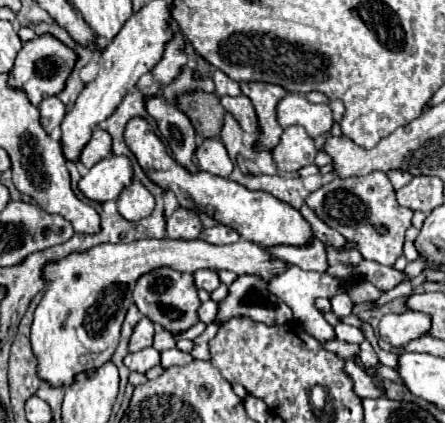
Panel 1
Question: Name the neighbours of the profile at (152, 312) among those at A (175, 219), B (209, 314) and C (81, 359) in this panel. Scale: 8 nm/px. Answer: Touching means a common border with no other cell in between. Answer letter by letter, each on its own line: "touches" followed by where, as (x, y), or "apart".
A: apart
B: touches (198, 313)
C: touches (156, 269)

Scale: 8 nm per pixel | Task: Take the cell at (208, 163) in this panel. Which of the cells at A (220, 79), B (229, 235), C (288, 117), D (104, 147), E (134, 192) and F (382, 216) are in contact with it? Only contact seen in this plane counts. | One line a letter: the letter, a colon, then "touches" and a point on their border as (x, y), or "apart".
A: apart
B: apart
C: apart
D: apart
E: apart
F: apart

